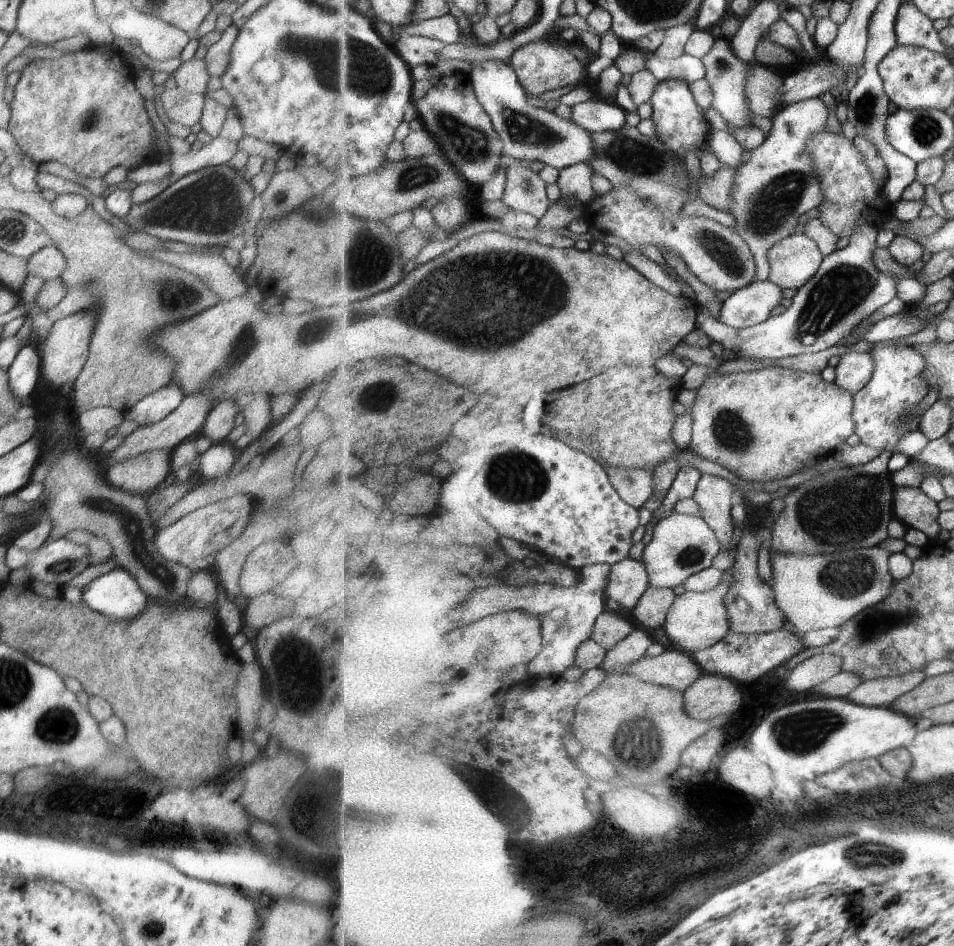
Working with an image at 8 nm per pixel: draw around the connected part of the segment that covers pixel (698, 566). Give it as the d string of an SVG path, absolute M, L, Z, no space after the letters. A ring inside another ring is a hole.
M675 511L656 524L653 537L647 540L644 560L651 576L650 582L660 588L678 588L690 576L714 566L714 560L722 550L718 533L704 517Z

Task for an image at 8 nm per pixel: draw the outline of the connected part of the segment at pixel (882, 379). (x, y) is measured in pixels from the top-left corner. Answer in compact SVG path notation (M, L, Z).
M896 339L872 344L870 354L876 360L874 378L864 390L855 394L855 417L856 424L858 424L856 432L862 437L864 444L880 450L882 454L886 450L894 454L904 454L898 450L900 440L910 432L920 431L922 418L927 413L924 411L922 414L912 415L915 406L919 405L932 389L924 378L924 370L928 362L924 354L920 354L914 346L916 344L908 344Z

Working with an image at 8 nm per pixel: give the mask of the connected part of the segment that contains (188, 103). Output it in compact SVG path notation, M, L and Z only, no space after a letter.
M180 87L164 89L160 100L172 122L190 127L199 122L206 102L205 95L189 93Z

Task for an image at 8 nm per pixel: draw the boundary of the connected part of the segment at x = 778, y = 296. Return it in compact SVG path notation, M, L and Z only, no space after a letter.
M768 279L758 281L728 298L720 314L720 322L745 329L772 318L772 310L784 300L784 288Z

